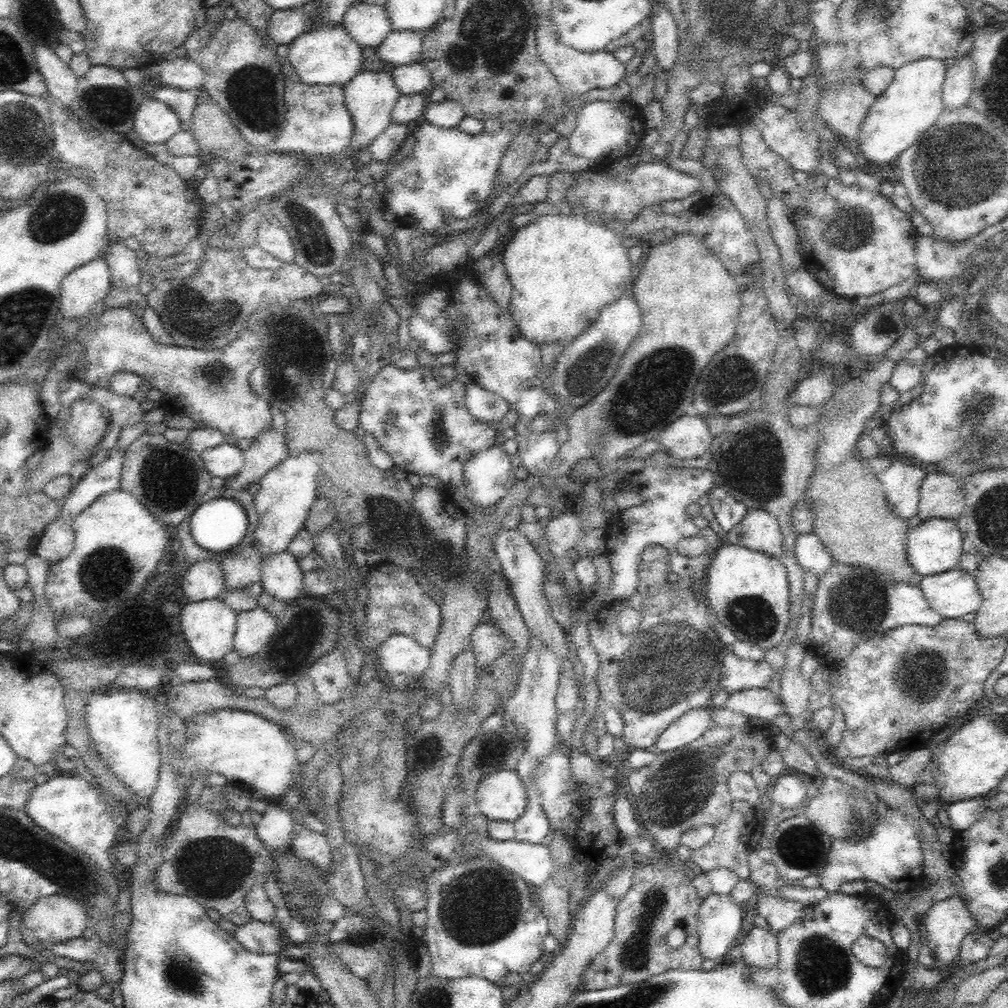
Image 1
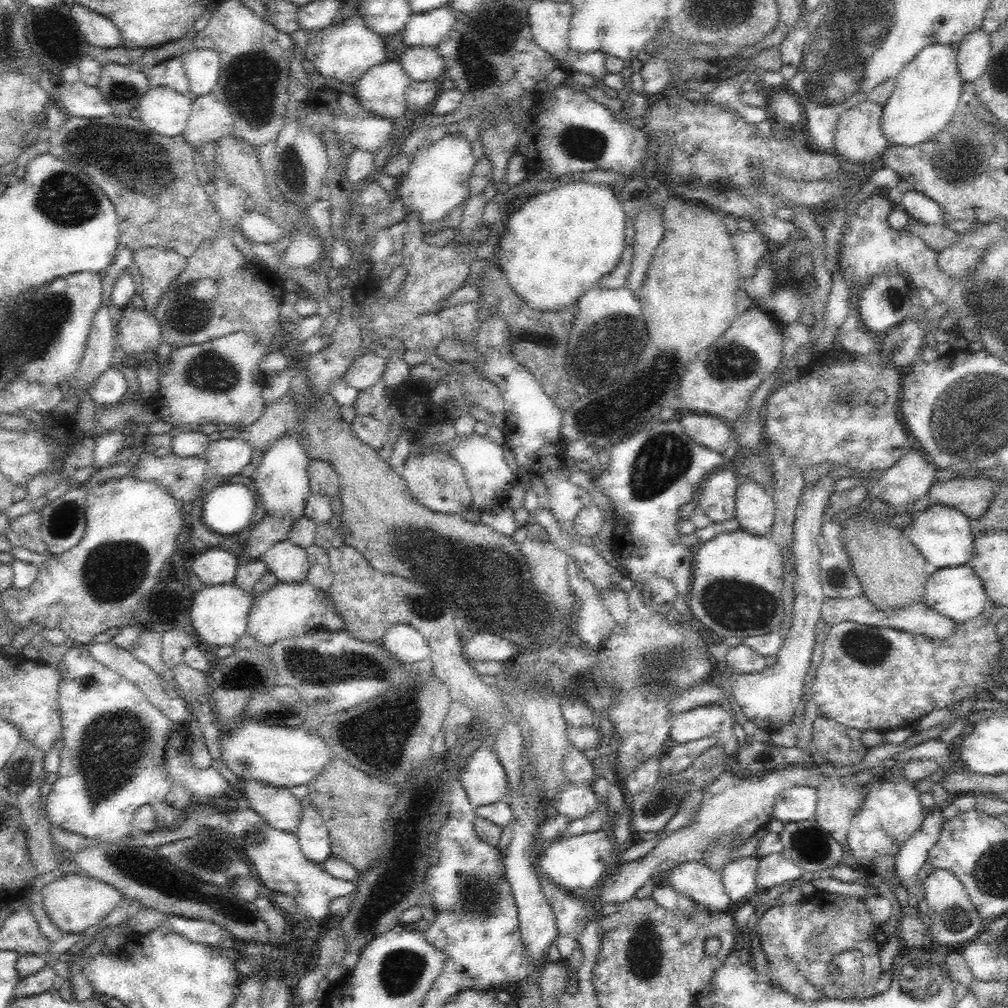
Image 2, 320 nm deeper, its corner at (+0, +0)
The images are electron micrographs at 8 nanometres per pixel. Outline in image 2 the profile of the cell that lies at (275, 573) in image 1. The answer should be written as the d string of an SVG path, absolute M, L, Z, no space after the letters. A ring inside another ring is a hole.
M288 540L273 544L262 555L261 560L266 563L267 570L276 575L280 583L307 581L310 561L306 549Z

